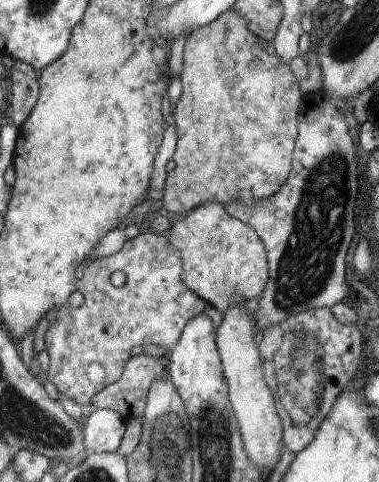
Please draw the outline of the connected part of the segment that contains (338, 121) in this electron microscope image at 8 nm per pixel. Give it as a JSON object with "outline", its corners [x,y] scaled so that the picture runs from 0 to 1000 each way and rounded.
{"outline":[[[847,185],[836,193],[805,197],[784,239],[786,284],[781,290],[770,351],[752,382],[718,409],[641,423],[612,415],[588,425],[602,446],[657,467],[697,506],[707,544],[707,583],[683,641],[665,654],[683,691],[699,683],[749,670],[763,658],[844,641],[873,639],[916,616],[913,533],[931,496],[931,434],[945,405],[942,330],[931,293],[905,239],[879,210]]]}

